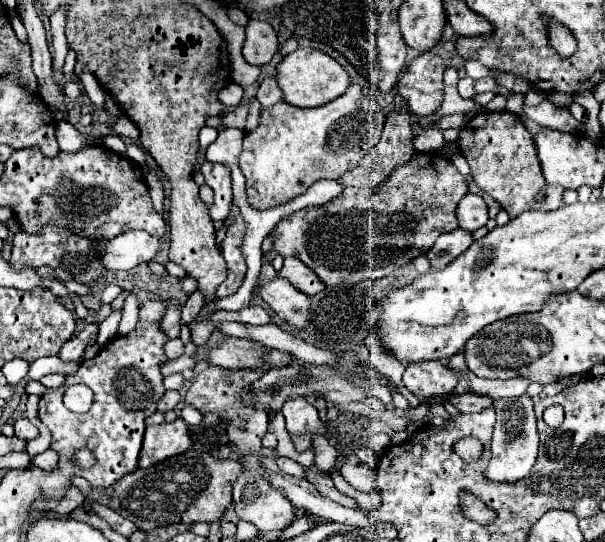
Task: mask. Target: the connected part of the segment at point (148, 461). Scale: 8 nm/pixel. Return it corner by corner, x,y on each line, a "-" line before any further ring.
180,418
172,424
146,426
138,468
150,468
168,456
178,456
180,452
186,452
190,444
188,424
184,424

